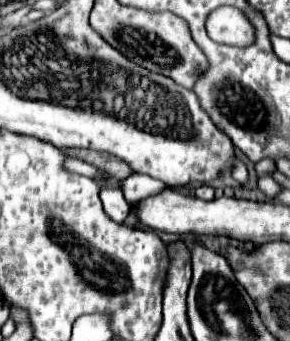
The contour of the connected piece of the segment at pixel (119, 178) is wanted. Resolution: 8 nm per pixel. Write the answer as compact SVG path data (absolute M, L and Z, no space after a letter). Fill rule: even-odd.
M72 147L72 149L60 149L64 155L68 157L78 157L90 165L94 165L96 169L100 169L106 177L100 181L102 187L118 187L120 189L120 183L130 177L134 171L130 169L130 165L110 153L104 153L104 151L94 151L94 149L78 149L78 147Z

